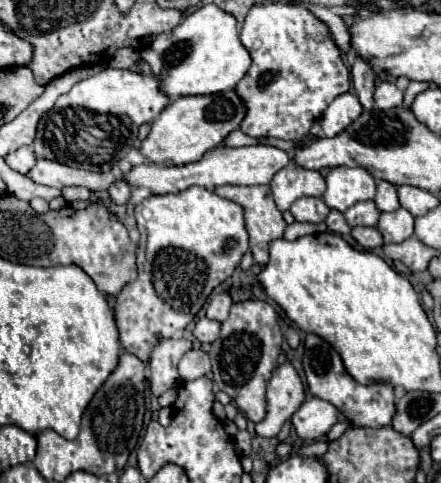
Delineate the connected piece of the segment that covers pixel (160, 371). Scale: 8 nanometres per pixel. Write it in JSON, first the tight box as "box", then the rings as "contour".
{"box":[149,337,193,397],"contour":[[[161,337],[149,355],[149,385],[155,397],[165,393],[171,387],[177,387],[179,373],[177,363],[179,359],[193,347],[189,339],[165,339]]]}

